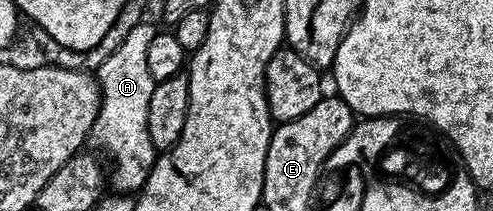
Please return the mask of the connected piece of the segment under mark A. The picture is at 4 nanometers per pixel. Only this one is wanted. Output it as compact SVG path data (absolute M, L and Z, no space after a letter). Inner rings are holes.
M149 21L137 24L123 45L95 71L101 91L101 107L91 137L111 155L113 171L109 173L109 183L110 186L112 183L112 190L118 194L133 195L140 192L157 158L157 150L147 130L147 107L156 85L148 70L147 50L156 32L156 26L149 24Z

